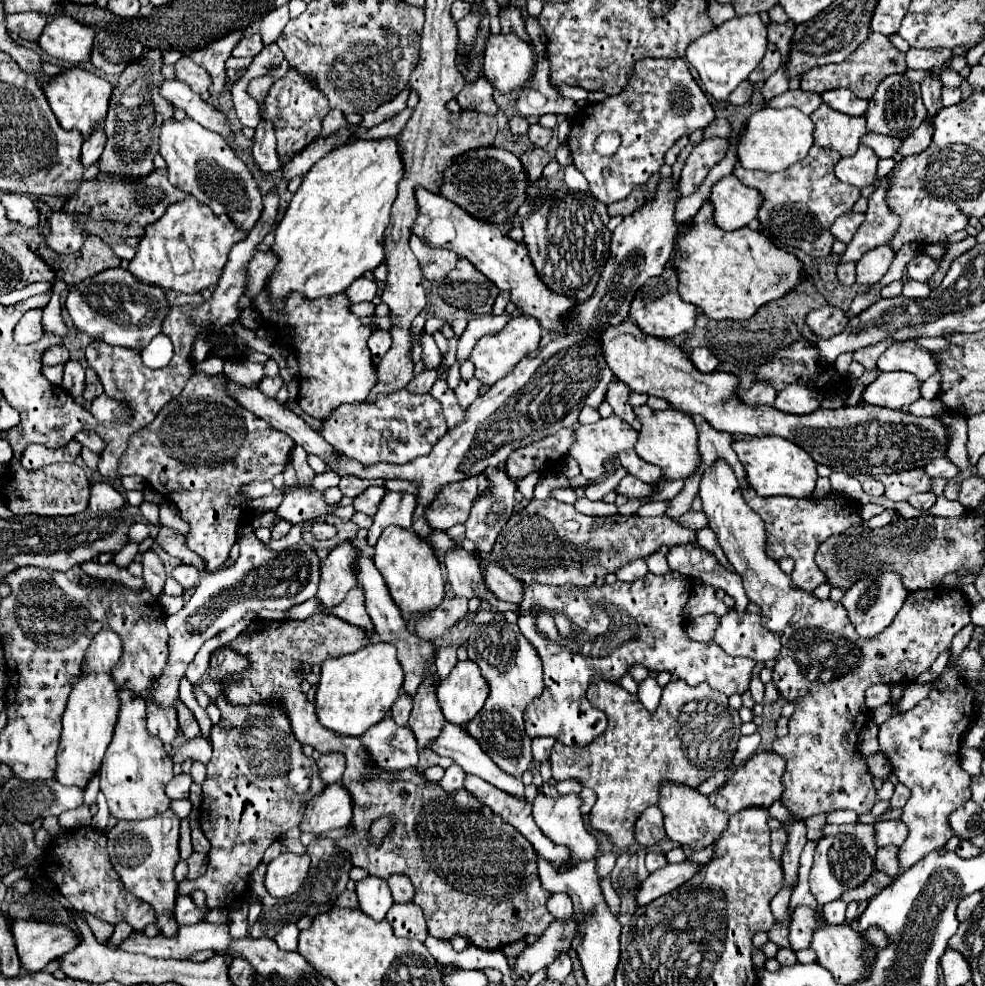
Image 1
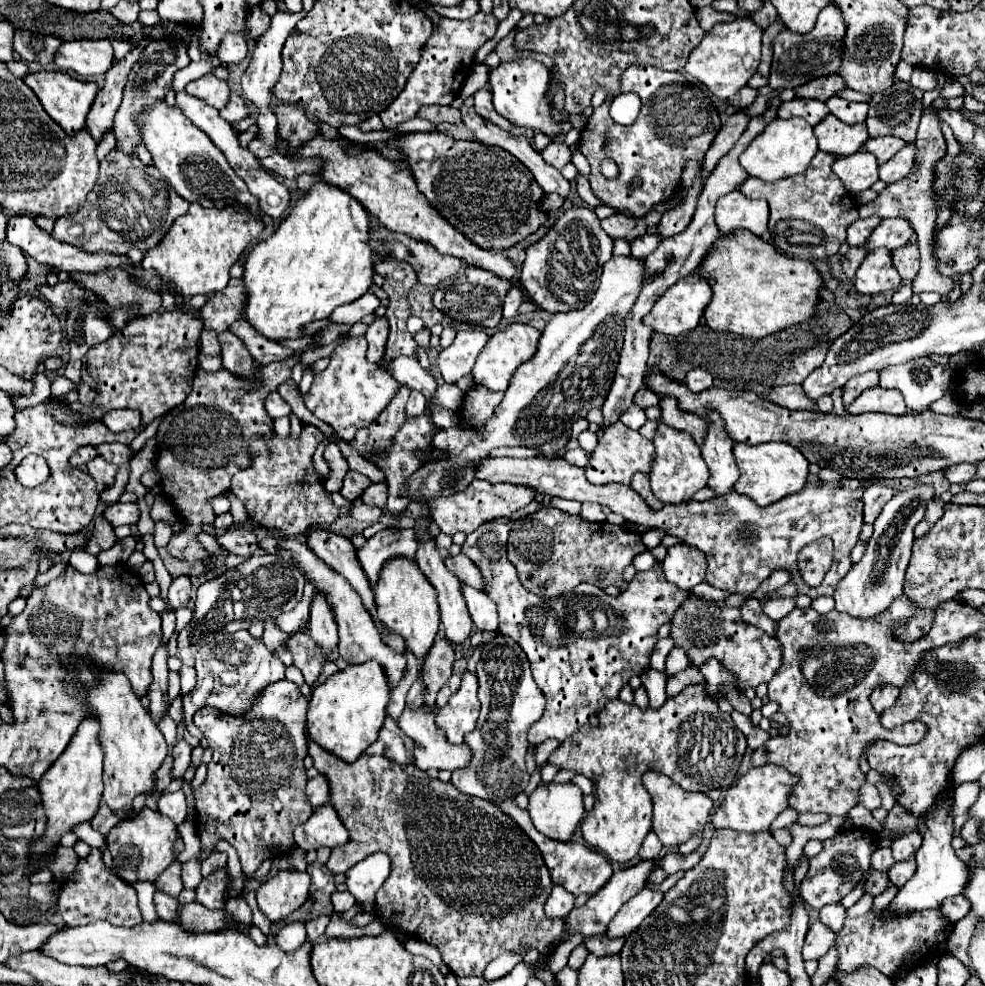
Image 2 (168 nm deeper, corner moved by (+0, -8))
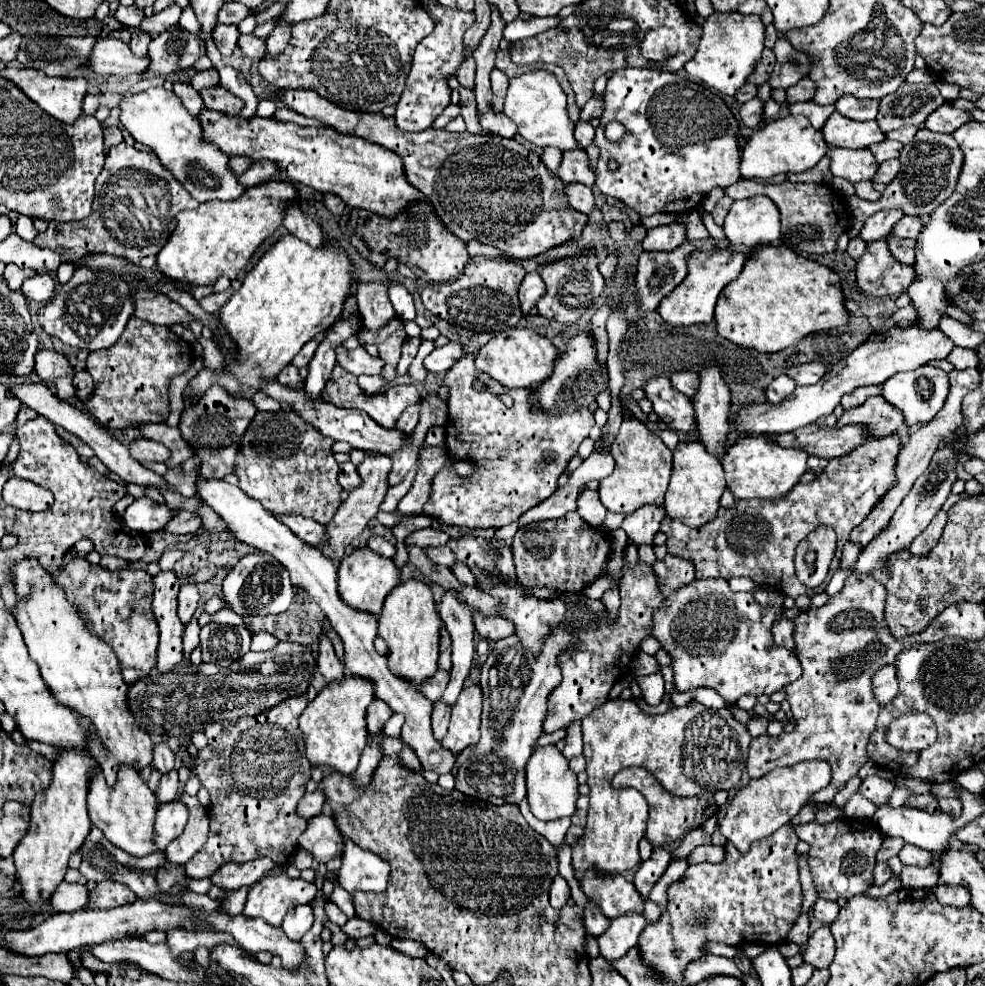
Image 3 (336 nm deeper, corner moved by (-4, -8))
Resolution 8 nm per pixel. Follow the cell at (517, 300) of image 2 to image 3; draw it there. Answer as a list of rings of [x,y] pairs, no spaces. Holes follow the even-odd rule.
[[[528,273],[524,277],[524,281],[520,285],[520,293],[518,293],[522,311],[528,313],[544,293],[546,293],[546,285],[544,285],[542,277],[538,273]]]

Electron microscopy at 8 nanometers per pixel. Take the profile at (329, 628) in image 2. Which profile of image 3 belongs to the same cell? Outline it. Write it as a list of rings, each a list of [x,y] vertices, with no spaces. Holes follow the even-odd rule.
[[[326,635],[320,639],[320,647],[318,647],[318,671],[324,675],[326,683],[340,681],[344,677],[344,665],[336,657],[334,647]]]

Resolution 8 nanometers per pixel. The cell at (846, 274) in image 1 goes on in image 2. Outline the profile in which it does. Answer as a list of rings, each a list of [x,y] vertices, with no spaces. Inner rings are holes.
[[[852,247],[844,257],[842,257],[842,271],[846,273],[848,279],[854,279],[856,269],[860,267],[860,263],[866,257],[866,249],[864,247]]]

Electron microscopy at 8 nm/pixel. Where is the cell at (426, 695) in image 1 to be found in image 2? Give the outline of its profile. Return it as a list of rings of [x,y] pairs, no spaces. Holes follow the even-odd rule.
[[[442,633],[436,637],[430,653],[424,659],[422,667],[422,681],[426,685],[426,703],[424,709],[434,709],[434,697],[438,689],[448,681],[452,675],[452,663],[454,663],[454,649],[452,645],[442,637]]]

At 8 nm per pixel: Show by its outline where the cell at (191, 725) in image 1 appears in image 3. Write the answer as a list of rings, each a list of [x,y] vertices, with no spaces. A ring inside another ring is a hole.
[[[172,769],[170,773],[162,775],[160,783],[158,783],[158,789],[156,789],[156,797],[158,797],[158,803],[166,803],[166,801],[174,801],[176,797],[176,791],[178,791],[178,771]]]

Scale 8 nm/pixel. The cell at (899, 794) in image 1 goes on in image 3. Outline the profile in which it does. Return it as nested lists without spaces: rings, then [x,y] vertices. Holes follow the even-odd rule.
[[[930,793],[912,795],[906,803],[908,803],[908,805],[914,805],[914,807],[920,807],[920,809],[924,809],[924,811],[928,811],[928,813],[938,813],[938,811],[940,811],[940,805],[938,805],[936,797],[930,795]]]

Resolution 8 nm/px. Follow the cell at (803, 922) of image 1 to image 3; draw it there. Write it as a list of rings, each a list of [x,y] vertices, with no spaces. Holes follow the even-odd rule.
[[[824,925],[820,927],[810,939],[808,939],[808,945],[806,945],[806,951],[802,953],[804,955],[804,961],[814,965],[816,969],[822,969],[822,967],[828,967],[832,957],[834,957],[834,937],[830,933],[830,929]]]

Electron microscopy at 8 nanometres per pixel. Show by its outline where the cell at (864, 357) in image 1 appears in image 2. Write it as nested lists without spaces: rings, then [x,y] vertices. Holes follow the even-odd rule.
[[[870,371],[870,373],[862,373],[858,377],[852,377],[846,385],[844,385],[844,393],[842,393],[842,399],[844,399],[844,409],[850,407],[850,403],[866,389],[870,387],[876,387],[878,385],[878,373]]]

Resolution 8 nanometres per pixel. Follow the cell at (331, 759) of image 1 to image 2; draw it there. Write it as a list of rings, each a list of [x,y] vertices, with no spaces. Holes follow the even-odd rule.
[[[318,773],[314,779],[308,781],[306,785],[306,795],[310,799],[310,803],[314,807],[320,807],[320,805],[326,805],[330,801],[330,785],[326,781],[326,777],[322,777],[322,773]]]

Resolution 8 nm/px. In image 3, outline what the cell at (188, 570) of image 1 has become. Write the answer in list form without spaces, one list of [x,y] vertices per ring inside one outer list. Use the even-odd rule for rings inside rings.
[[[186,583],[186,585],[180,587],[180,593],[178,593],[178,617],[180,617],[182,625],[188,625],[188,621],[192,619],[196,607],[198,607],[198,599],[200,599],[200,595],[198,595],[196,585]]]

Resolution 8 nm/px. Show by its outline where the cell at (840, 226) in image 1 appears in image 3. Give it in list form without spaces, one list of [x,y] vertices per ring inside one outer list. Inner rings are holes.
[[[882,209],[878,213],[874,213],[862,227],[860,231],[860,237],[866,241],[866,243],[872,243],[872,241],[878,241],[878,239],[884,239],[890,235],[890,229],[904,217],[904,213],[900,209]]]

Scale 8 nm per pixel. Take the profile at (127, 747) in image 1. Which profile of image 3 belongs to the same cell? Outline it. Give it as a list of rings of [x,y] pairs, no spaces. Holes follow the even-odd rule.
[[[24,557],[22,563],[14,565],[12,585],[16,591],[12,615],[22,631],[30,657],[38,663],[42,679],[54,697],[94,723],[96,739],[92,741],[92,753],[102,765],[106,781],[110,785],[116,781],[120,763],[126,763],[136,771],[152,765],[152,739],[134,723],[134,717],[126,707],[128,687],[110,645],[86,629],[86,623],[78,617],[78,611],[70,607],[70,601],[52,573],[46,573],[32,557]]]

